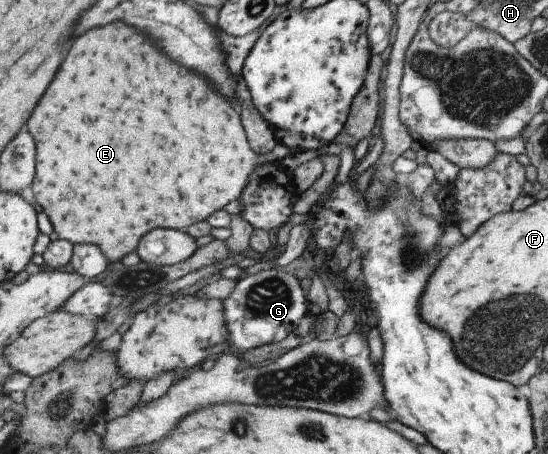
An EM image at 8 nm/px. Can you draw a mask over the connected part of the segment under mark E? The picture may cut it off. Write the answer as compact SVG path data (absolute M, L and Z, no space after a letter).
M107 25L101 29L93 29L93 33L85 33L85 37L79 37L71 47L65 59L65 65L61 65L61 69L57 71L53 85L49 85L45 97L39 101L27 125L37 141L37 177L33 187L30 187L31 200L38 207L41 205L45 209L61 239L71 241L73 244L93 243L105 251L111 263L123 261L129 253L135 253L139 249L141 239L153 229L159 229L159 227L189 229L191 225L209 219L217 211L225 209L231 201L239 200L257 167L267 163L280 163L284 157L295 154L292 151L293 148L277 143L269 154L257 155L247 141L247 135L243 129L244 122L241 123L241 113L235 111L235 107L229 105L217 91L213 91L207 85L207 81L201 79L197 73L183 69L183 77L181 77L181 65L165 57L165 53L155 49L141 31L129 25Z

